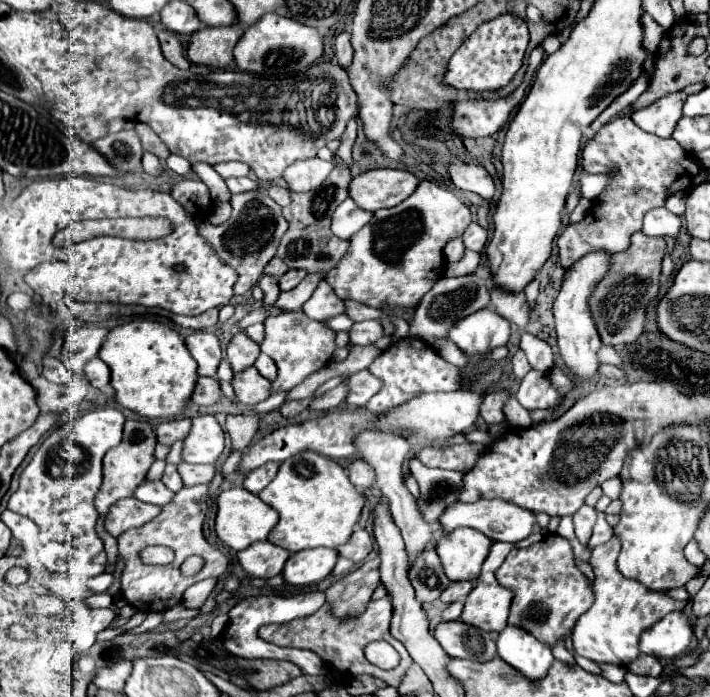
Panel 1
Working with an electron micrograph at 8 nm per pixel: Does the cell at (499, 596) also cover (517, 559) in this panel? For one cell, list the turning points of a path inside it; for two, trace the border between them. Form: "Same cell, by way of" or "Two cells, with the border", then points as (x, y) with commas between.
Two cells, with the border (508, 624), (508, 612), (514, 593), (511, 589), (503, 587), (497, 581), (495, 573), (502, 565), (509, 551), (516, 547)

